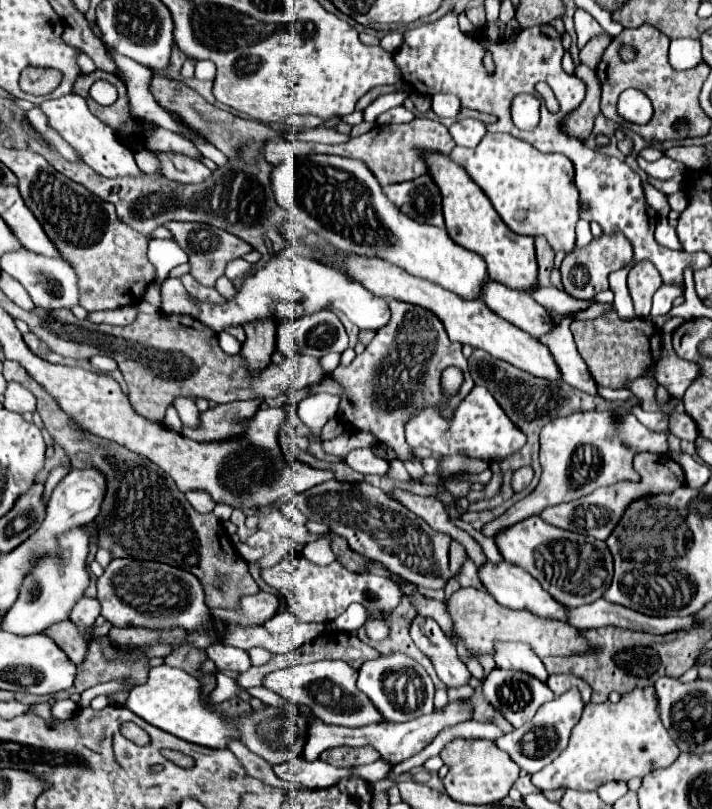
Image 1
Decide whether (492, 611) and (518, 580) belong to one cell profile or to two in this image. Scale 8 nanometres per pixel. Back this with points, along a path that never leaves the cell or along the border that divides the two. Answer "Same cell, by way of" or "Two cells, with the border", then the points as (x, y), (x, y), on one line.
Two cells, with the border (487, 592), (491, 594), (491, 597), (497, 603), (509, 607), (509, 609), (530, 611), (537, 615), (537, 617), (556, 621)

